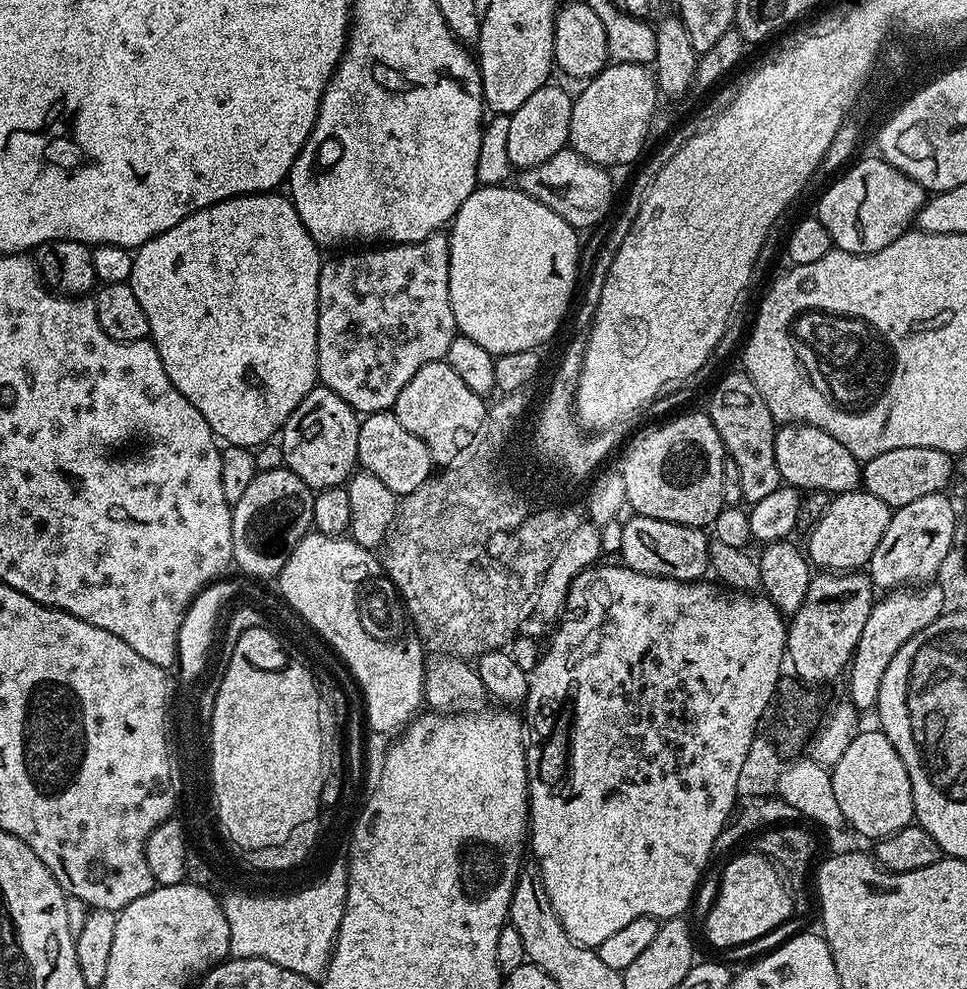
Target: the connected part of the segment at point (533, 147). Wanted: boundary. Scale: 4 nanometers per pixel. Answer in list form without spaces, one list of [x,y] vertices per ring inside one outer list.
[[[549,82],[534,90],[534,94],[530,94],[530,98],[526,98],[526,102],[522,102],[522,106],[518,106],[518,110],[508,116],[510,135],[506,151],[510,153],[513,169],[523,170],[538,166],[546,162],[546,158],[554,158],[558,150],[566,147],[573,99],[571,91],[568,93],[555,82]]]

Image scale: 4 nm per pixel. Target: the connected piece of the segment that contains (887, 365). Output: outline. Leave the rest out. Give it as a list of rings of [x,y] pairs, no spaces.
[[[809,306],[792,313],[796,316],[796,332],[800,332],[800,336],[804,336],[804,340],[808,340],[808,344],[816,344],[816,352],[820,352],[820,360],[824,360],[824,370],[822,373],[828,372],[828,378],[824,381],[827,384],[827,391],[832,393],[833,399],[841,406],[847,406],[852,410],[863,410],[869,407],[875,407],[884,400],[887,395],[887,388],[891,388],[892,380],[897,370],[897,354],[892,342],[884,331],[868,317],[860,316],[859,313],[840,311],[827,307]]]

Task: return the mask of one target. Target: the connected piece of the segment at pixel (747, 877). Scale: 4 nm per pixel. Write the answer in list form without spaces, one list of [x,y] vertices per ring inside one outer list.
[[[755,850],[735,856],[719,873],[720,888],[716,901],[702,920],[704,932],[716,948],[736,948],[739,944],[760,940],[792,916],[792,900],[784,889],[785,881],[776,865]]]

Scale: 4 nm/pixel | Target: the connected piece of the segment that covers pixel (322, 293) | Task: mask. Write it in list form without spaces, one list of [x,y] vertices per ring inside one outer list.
[[[443,231],[430,234],[422,242],[413,244],[394,244],[391,246],[376,246],[373,252],[352,252],[349,256],[336,256],[333,260],[325,259],[320,265],[320,277],[318,278],[318,366],[316,375],[319,383],[325,388],[334,390],[342,402],[349,404],[358,414],[370,412],[386,412],[395,409],[398,402],[398,394],[406,387],[406,382],[426,366],[426,362],[443,360],[450,350],[450,342],[458,334],[454,310],[450,306],[450,254],[448,253],[448,238]]]

